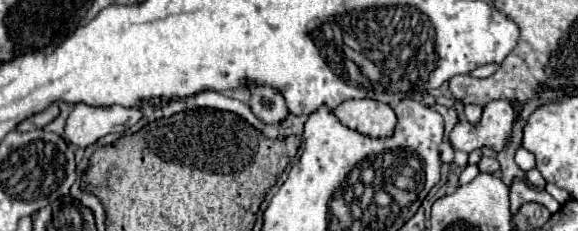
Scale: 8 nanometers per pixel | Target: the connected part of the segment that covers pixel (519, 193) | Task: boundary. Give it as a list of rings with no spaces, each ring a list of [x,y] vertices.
[[[514,181],[514,185],[510,187],[510,203],[512,203],[512,215],[516,215],[516,211],[528,203],[528,201],[554,201],[554,197],[550,197],[546,191],[538,191],[530,185],[526,185],[524,181]]]

